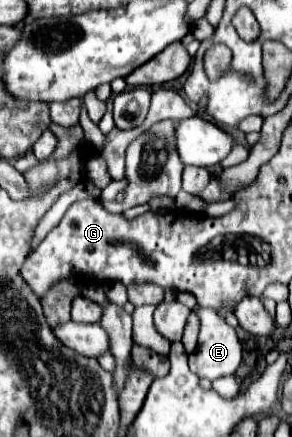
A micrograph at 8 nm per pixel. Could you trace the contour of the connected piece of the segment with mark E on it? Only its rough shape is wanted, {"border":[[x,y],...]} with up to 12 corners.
{"border":[[195,305],[201,331],[189,369],[201,379],[233,375],[241,343],[215,309]]}

